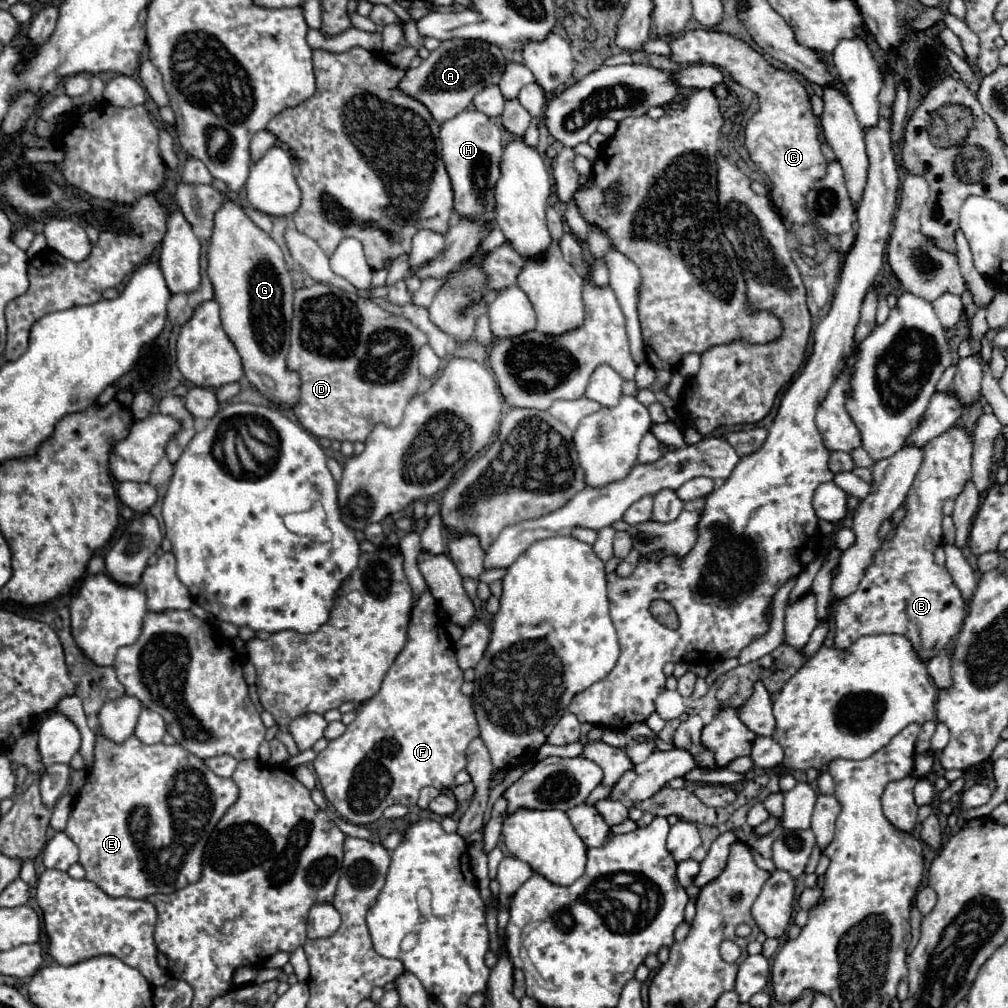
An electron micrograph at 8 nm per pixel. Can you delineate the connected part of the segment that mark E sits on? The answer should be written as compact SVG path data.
M97 731L97 747L95 747L95 759L97 763L93 765L93 771L89 771L87 775L87 781L83 785L83 789L77 793L75 797L75 805L73 805L73 811L71 811L71 817L67 821L67 827L65 827L65 833L77 843L77 847L81 849L81 855L79 855L79 863L85 867L87 875L85 879L87 881L93 881L97 883L109 897L117 899L117 897L133 897L133 899L145 899L149 895L155 895L155 893L175 893L183 887L187 887L189 883L195 883L197 879L201 879L201 873L203 873L203 865L201 865L201 859L203 859L203 849L205 849L205 843L209 839L209 831L211 827L215 827L213 823L217 823L221 819L221 815L225 815L225 811L237 801L237 785L231 777L219 777L219 775L213 775L199 757L191 755L189 751L185 751L181 745L163 745L163 743L157 743L157 745L145 745L141 743L137 737L129 737L125 743L121 745L115 745L111 743L109 739L105 739L99 731Z

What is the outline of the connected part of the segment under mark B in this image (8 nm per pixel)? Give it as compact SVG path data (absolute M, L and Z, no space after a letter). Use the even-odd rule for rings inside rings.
M951 427L943 435L931 439L923 451L923 465L907 495L905 519L899 523L893 539L885 539L881 549L873 555L857 591L845 599L835 599L831 605L837 649L849 649L863 635L897 633L907 637L917 657L927 663L947 647L963 625L967 603L953 585L947 569L933 561L933 553L941 545L945 499L955 499L957 495L951 491L961 493L965 481L971 479L971 437L963 429Z

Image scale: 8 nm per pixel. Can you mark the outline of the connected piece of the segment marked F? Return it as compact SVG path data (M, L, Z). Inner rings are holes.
M425 591L413 609L407 643L391 669L385 673L379 693L361 707L357 719L347 725L347 731L341 737L329 741L327 749L323 749L313 761L327 801L345 821L355 825L369 825L375 823L389 805L401 803L413 807L423 787L447 789L453 783L457 771L465 769L465 749L471 739L479 735L479 729L473 701L469 695L461 693L463 681L465 679L455 657L455 647L437 617L437 603L433 595Z

